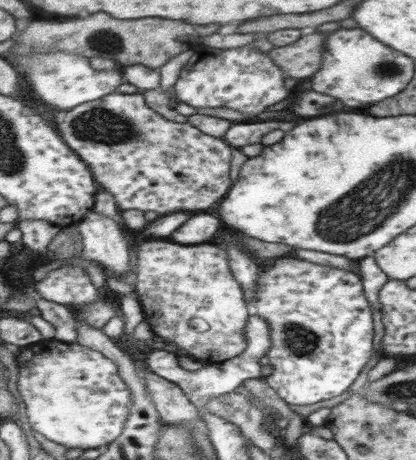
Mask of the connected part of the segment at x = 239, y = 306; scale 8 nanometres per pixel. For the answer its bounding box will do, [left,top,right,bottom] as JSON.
[136,239,251,364]

